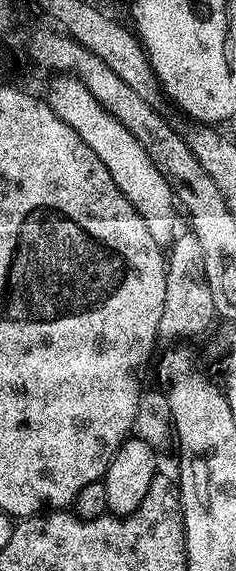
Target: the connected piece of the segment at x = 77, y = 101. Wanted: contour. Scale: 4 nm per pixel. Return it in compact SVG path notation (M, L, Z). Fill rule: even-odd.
M57 75L49 85L47 100L51 111L67 123L103 159L107 171L111 171L111 179L115 179L115 187L125 193L125 198L143 215L143 223L147 223L147 231L155 238L155 243L162 247L168 247L177 240L179 228L177 229L178 206L175 204L173 189L169 181L151 163L147 151L139 143L139 139L131 131L111 114L97 101L95 95L76 75Z

